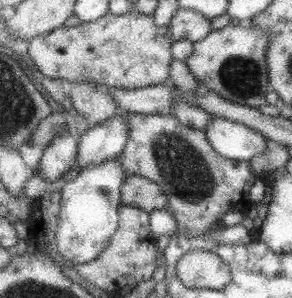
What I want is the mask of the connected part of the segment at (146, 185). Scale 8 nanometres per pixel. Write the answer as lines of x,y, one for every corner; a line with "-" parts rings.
128,174
121,182
119,201
121,205
138,207
149,213
154,209
164,209
166,201
162,189
144,177

